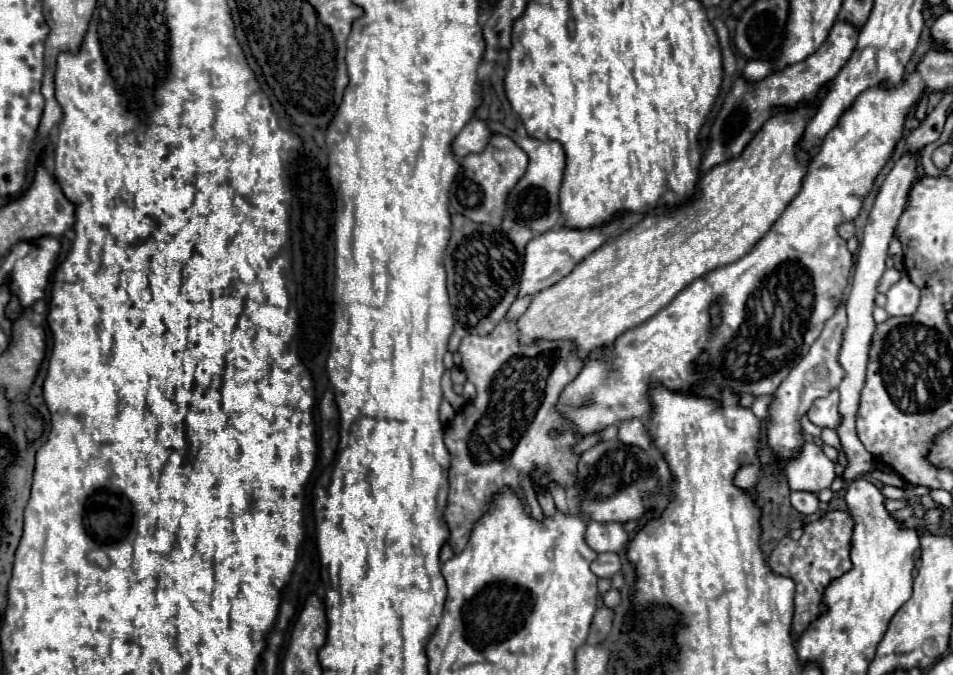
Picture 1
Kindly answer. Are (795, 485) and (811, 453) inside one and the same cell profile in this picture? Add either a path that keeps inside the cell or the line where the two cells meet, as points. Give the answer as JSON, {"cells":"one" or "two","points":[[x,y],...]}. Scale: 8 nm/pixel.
{"cells":"one","points":[[800,469]]}

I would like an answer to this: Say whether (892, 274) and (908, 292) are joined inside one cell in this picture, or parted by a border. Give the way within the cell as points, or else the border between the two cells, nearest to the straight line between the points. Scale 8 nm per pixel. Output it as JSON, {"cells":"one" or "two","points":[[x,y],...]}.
{"cells":"two","points":[[883,296],[888,292],[888,289],[894,283],[897,283],[897,280],[902,279],[902,275],[907,275]]}

